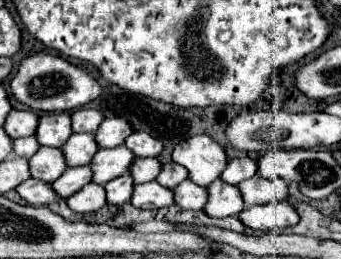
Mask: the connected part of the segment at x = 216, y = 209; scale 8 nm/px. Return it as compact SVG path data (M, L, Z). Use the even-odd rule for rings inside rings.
M214 179L214 183L206 187L206 191L208 191L208 201L202 211L208 217L220 219L228 215L238 215L244 209L244 201L236 185L228 185L222 179Z

